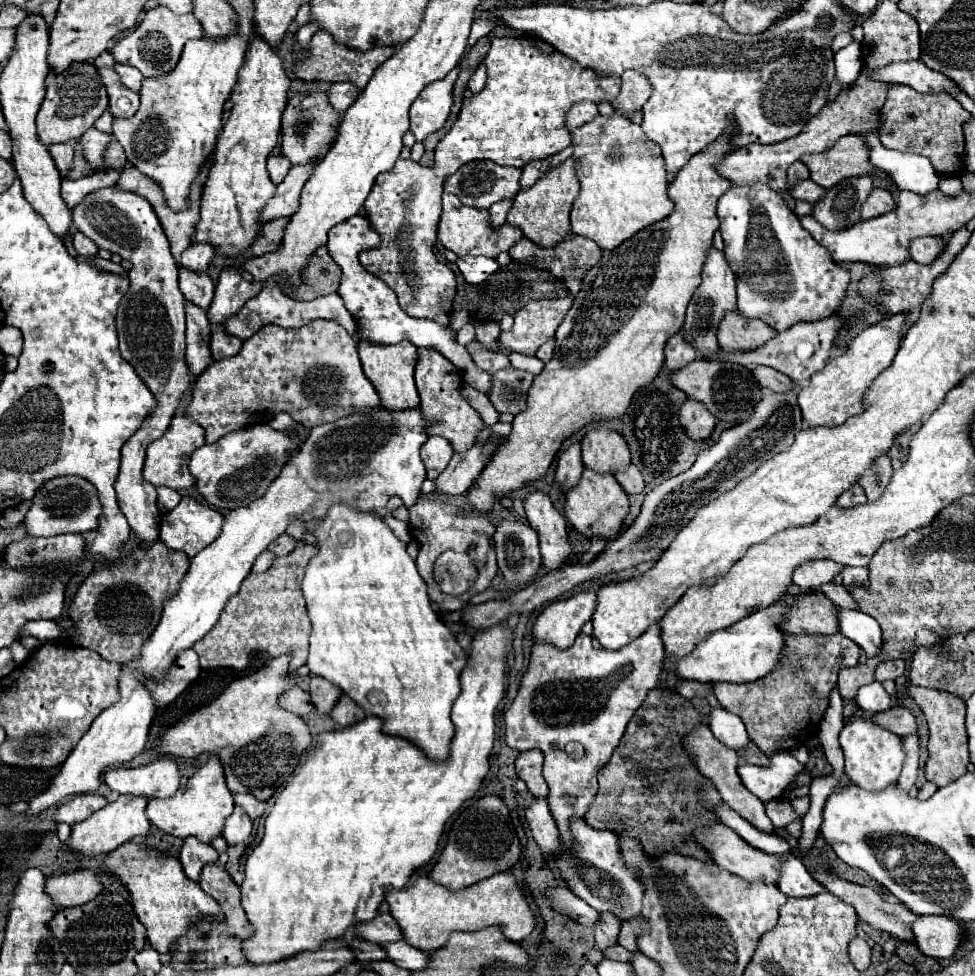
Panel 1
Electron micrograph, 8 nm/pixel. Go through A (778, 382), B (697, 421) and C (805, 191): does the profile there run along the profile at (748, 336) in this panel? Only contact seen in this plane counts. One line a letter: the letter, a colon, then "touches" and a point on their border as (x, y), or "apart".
A: apart
B: apart
C: apart

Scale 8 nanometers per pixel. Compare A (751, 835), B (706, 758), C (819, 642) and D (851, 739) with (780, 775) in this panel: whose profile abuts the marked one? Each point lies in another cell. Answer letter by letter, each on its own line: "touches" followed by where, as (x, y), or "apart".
A: apart
B: touches (745, 786)
C: touches (779, 751)
D: apart

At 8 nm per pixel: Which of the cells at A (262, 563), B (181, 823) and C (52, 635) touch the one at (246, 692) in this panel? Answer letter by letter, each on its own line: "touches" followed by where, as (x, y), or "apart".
A: apart
B: touches (223, 773)
C: apart

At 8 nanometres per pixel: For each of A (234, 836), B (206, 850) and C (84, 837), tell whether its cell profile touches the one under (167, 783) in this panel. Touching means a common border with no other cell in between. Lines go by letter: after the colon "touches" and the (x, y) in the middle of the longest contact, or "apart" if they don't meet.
A: apart
B: apart
C: touches (134, 795)

